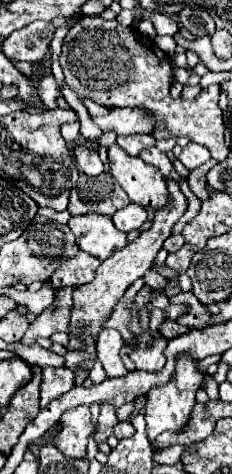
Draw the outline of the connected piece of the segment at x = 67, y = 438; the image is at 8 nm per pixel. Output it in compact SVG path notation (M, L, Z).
M79 406L63 412L59 420L59 432L55 434L53 444L65 452L65 456L83 458L87 452L87 438L93 432L89 406Z

